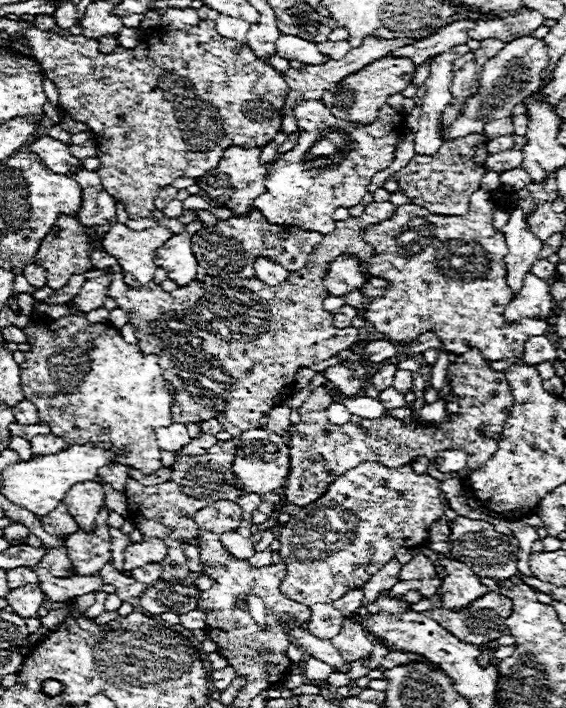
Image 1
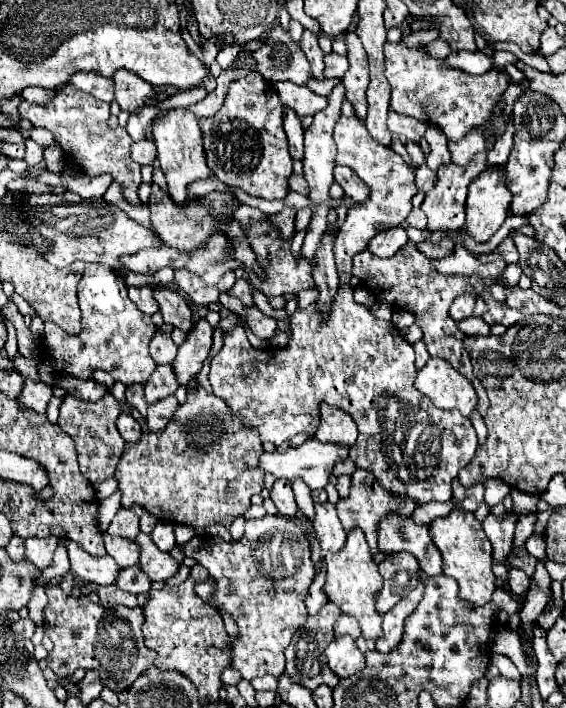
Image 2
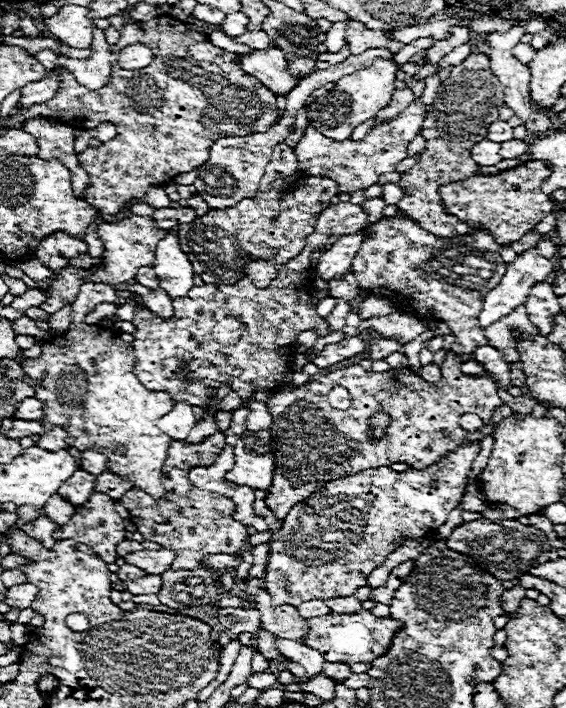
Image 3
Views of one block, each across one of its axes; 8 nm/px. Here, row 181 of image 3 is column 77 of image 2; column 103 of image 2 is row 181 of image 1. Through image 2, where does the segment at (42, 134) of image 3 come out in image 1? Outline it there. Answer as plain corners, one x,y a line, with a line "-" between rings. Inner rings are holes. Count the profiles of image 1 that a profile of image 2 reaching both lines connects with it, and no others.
80,170
70,174
82,188
82,204
80,204
80,222
84,228
94,228
98,238
104,238
110,230
112,220
116,220
114,198
102,188
100,178
94,172

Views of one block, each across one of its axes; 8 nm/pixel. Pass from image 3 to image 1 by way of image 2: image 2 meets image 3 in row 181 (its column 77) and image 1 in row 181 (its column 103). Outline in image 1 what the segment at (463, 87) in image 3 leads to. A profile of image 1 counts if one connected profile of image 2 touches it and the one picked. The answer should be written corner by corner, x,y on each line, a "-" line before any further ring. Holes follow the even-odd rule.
484,132
472,134
460,140
446,140
440,146
440,152
436,152
436,156
414,156
400,172
396,172
400,190
412,204
426,208
428,212
436,212
442,216
464,214
468,210
470,196
476,190
480,190
480,180
486,174
484,172
486,140
488,136

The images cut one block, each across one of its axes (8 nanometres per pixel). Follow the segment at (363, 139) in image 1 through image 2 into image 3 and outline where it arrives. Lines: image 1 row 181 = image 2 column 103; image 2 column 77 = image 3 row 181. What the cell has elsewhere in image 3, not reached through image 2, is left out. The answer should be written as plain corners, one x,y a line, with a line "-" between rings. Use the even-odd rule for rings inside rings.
416,98
406,110
402,110
398,114
396,120
392,120
388,124
374,126
368,132
368,136
364,140
358,140
358,142
354,142
354,140
344,140
344,142
328,140
316,128
308,126
306,134
302,136
302,140
294,148
294,154
298,156
300,170
310,174
310,176
332,178
334,182
338,182
338,190
346,192
346,194
350,194
354,190
366,190
368,186
378,182
380,174
394,172
396,164
408,156
406,148
418,136
418,132
422,128
424,114
426,114
426,104
422,102
422,98

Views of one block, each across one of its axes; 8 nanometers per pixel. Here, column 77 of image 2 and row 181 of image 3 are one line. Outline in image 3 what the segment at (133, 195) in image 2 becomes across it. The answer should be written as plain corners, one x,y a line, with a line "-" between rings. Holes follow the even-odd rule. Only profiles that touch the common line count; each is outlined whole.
156,16
148,22
126,24
120,28
120,40
112,46
112,52
132,42
144,42
154,52
148,66
126,70
118,62
112,62
110,84
99,90
80,86
66,68
56,66
61,75
56,96
44,104
22,110
24,116
54,118
72,128
94,128
100,122
112,122
118,128
116,138
110,142
98,148
86,148
78,154
82,168
90,176
84,200
102,214
116,214
126,200
144,198
148,188
164,186
174,176
198,168
208,160
208,148
220,136
264,132
264,128
276,124
280,116
276,94
240,68
238,54
212,46
206,34
190,30
180,20
-
196,66
202,70
192,70
-
148,84
152,84
156,92
164,92
156,108
148,104
-
240,100
244,100
244,104
240,104

